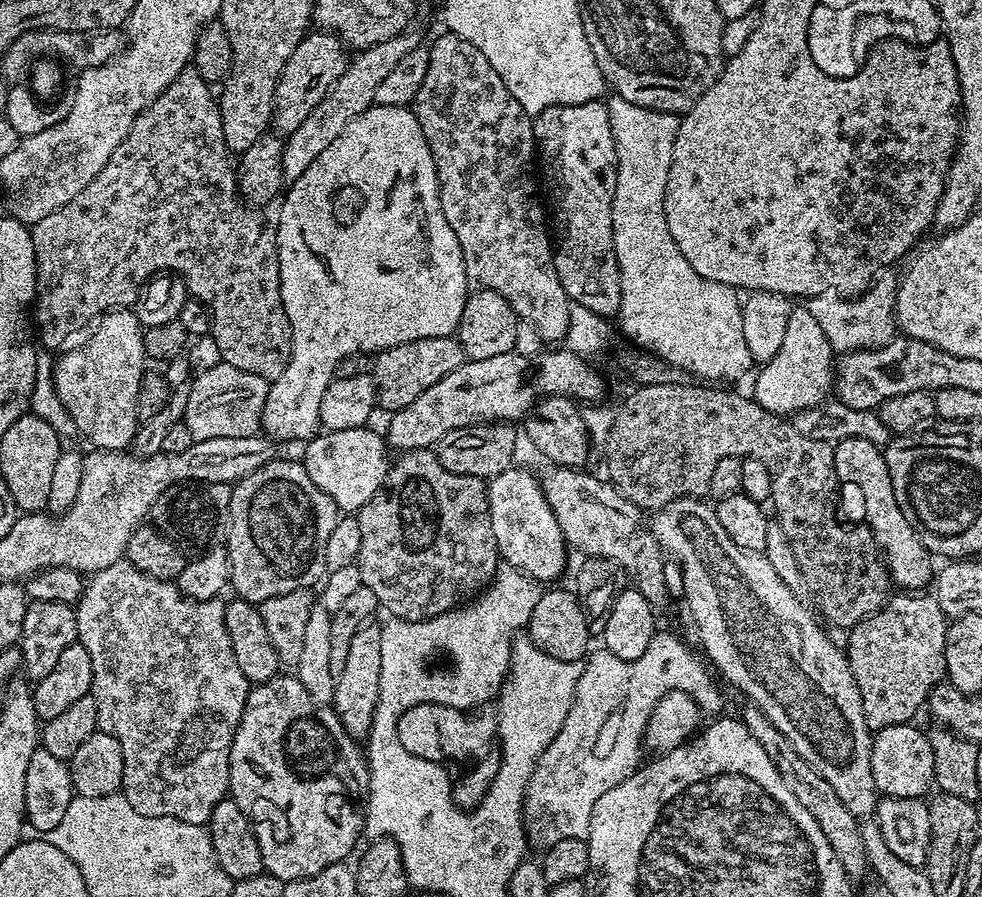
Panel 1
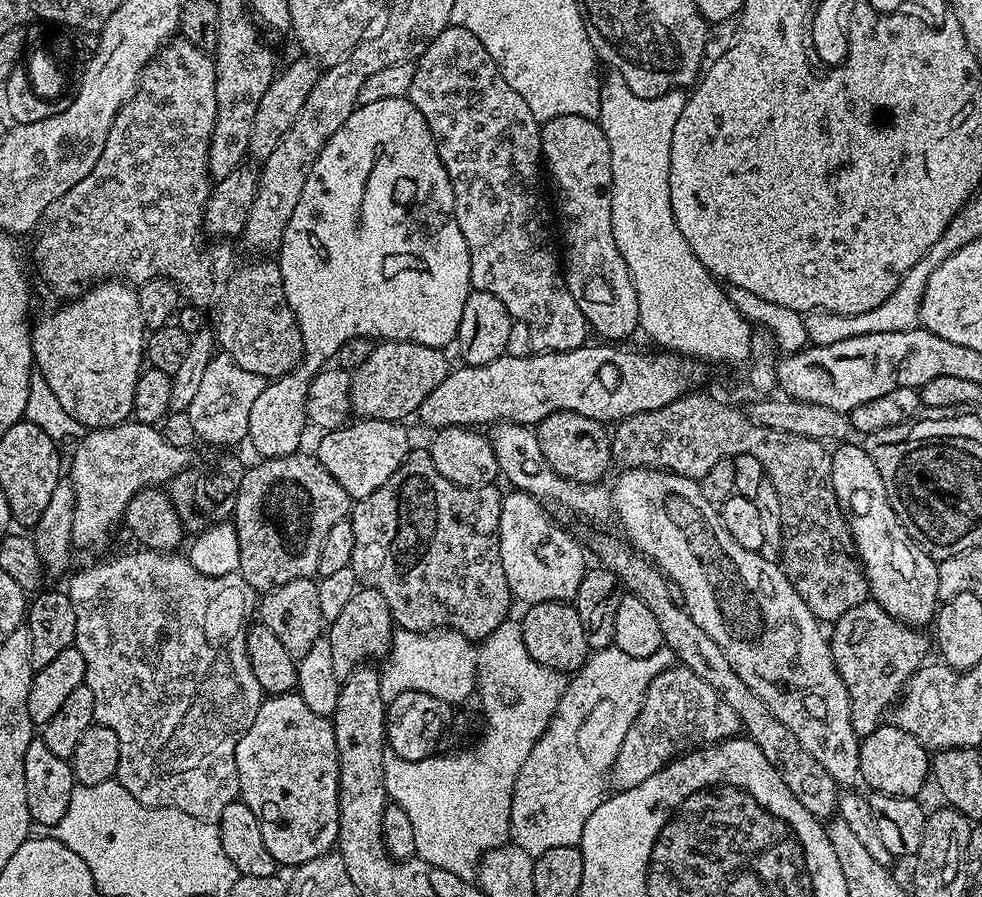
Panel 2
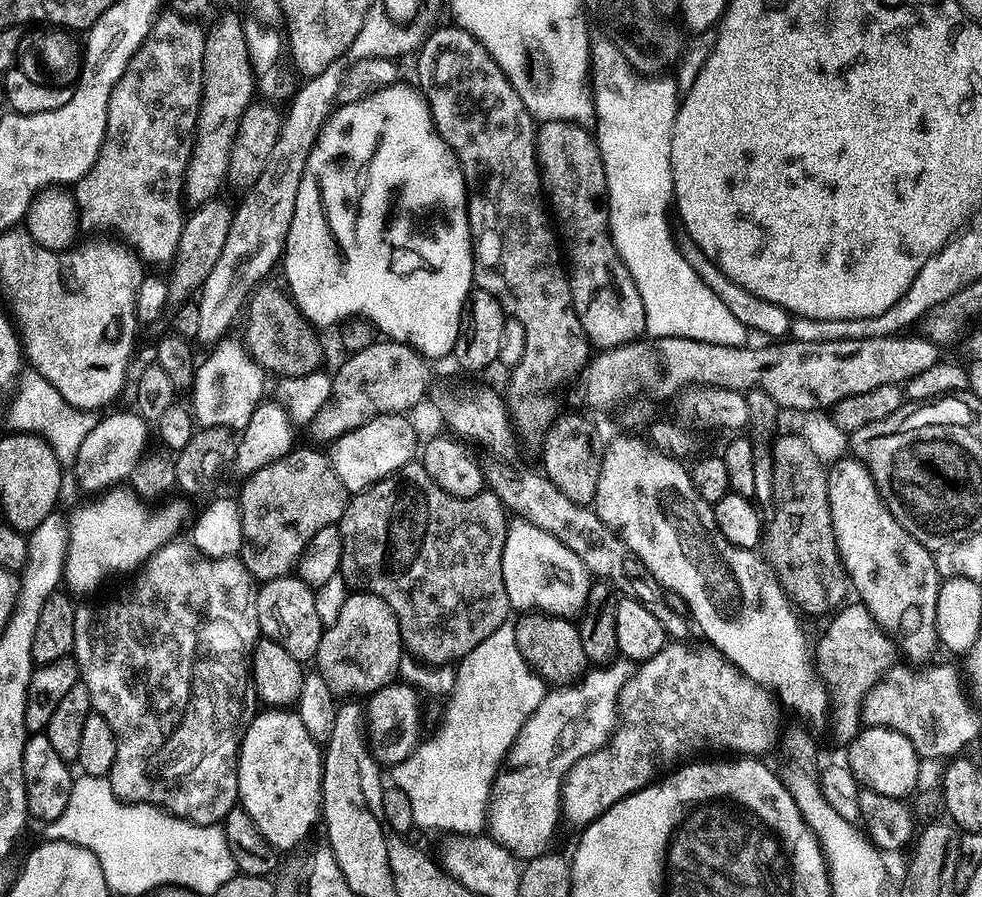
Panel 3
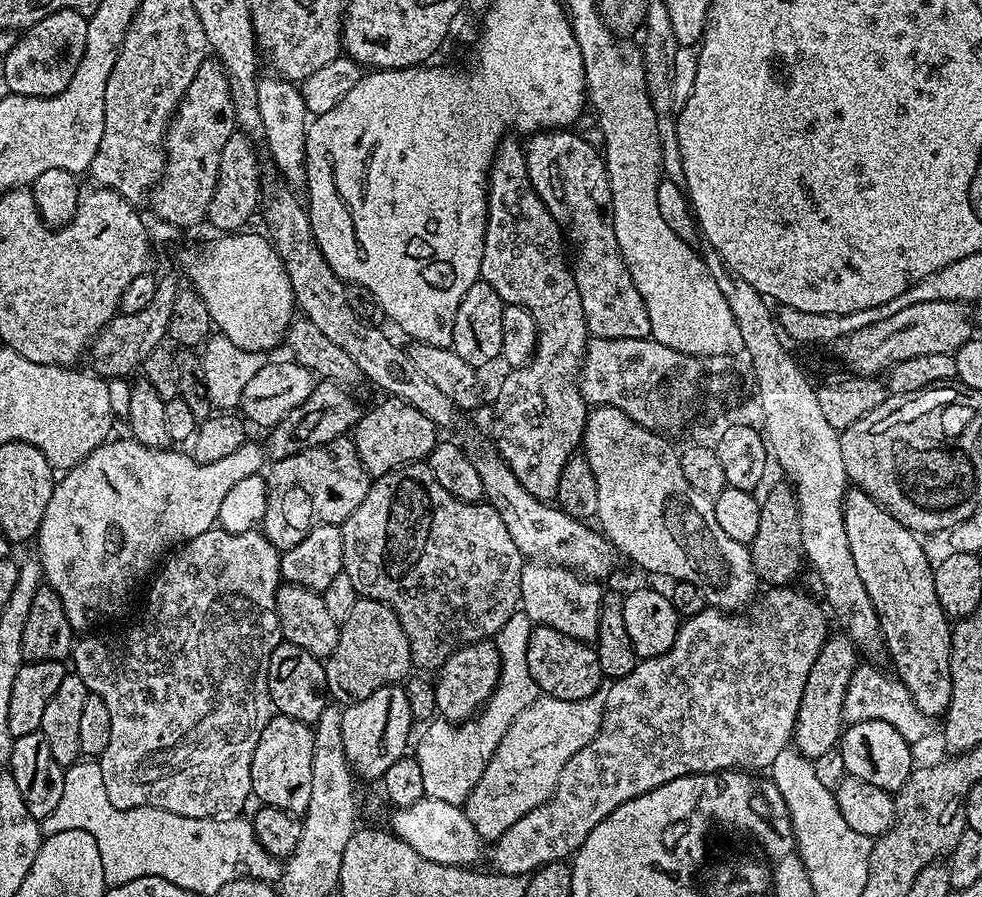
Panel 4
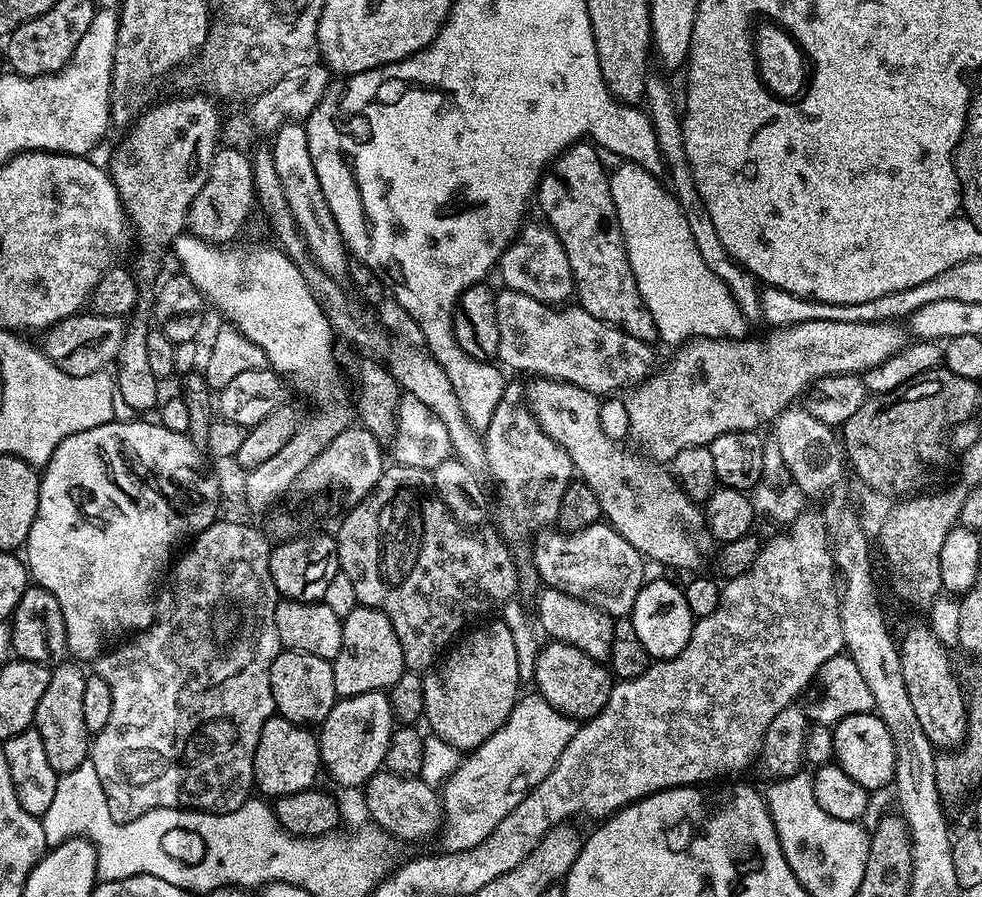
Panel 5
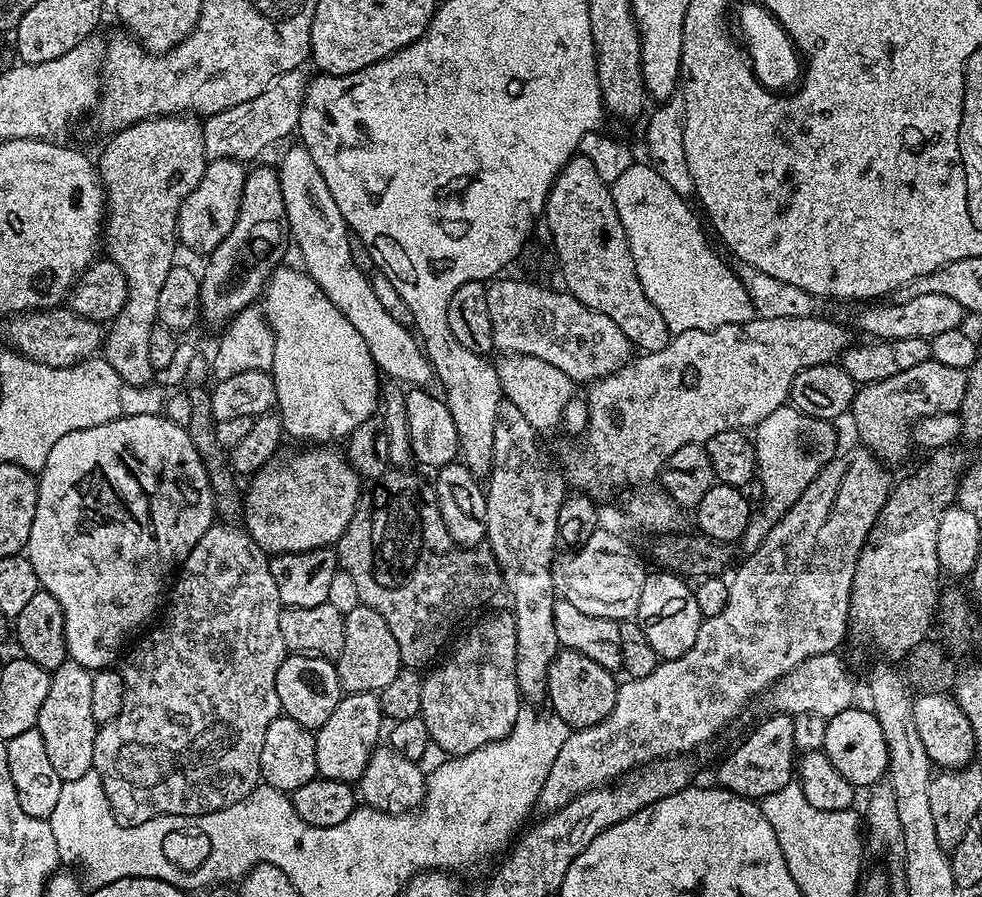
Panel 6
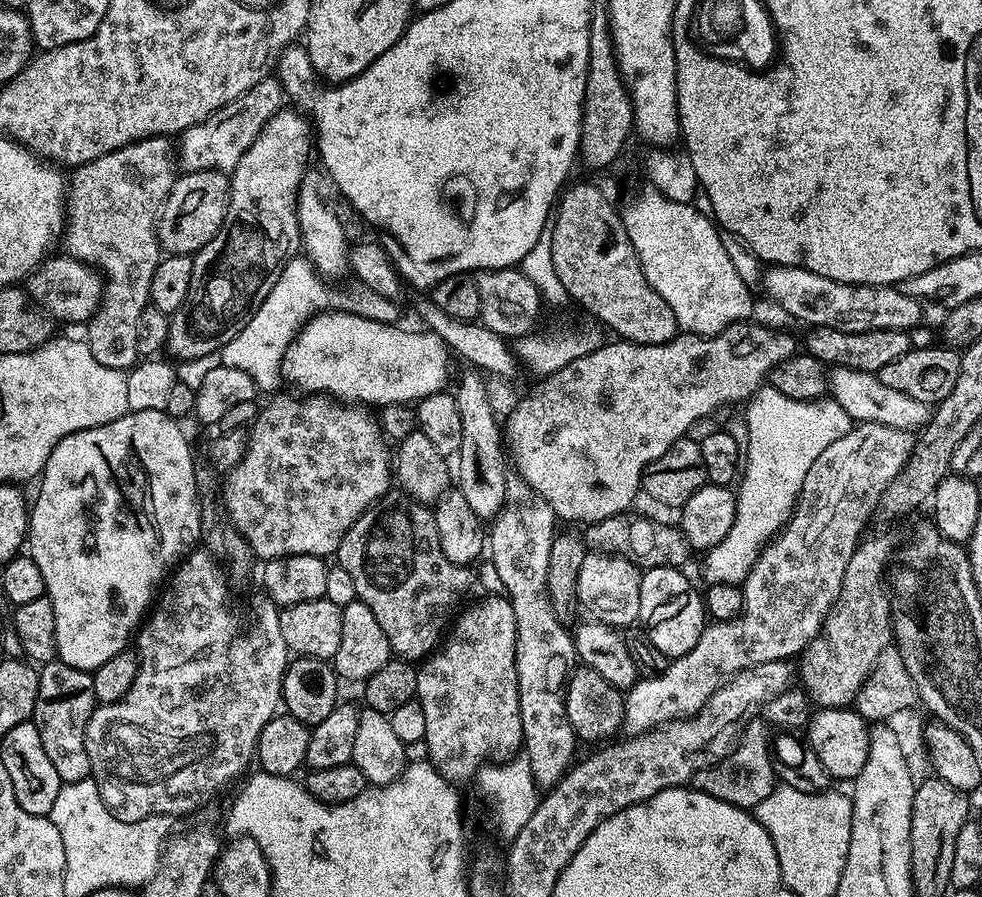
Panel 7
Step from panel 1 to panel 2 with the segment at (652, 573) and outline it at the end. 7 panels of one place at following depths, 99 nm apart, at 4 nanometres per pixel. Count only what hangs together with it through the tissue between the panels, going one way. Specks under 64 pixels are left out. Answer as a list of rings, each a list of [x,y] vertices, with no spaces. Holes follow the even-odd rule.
[[[497,423],[491,429],[490,439],[494,454],[498,458],[500,476],[508,479],[512,483],[509,485],[515,491],[530,494],[535,500],[547,502],[549,505],[550,503],[557,504],[558,507],[565,508],[566,511],[573,512],[574,515],[581,516],[584,520],[609,519],[611,521],[613,519],[611,491],[607,487],[603,488],[604,484],[600,482],[583,484],[556,473],[549,462],[546,462],[546,457],[542,454],[541,447],[538,446],[536,433],[529,425]]]

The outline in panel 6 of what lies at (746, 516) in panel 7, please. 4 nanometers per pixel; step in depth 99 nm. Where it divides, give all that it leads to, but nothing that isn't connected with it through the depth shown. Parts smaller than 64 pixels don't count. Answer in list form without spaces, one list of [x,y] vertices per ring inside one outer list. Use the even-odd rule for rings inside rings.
[[[785,406],[774,410],[770,418],[763,420],[754,429],[756,445],[756,467],[758,469],[758,485],[764,491],[764,501],[752,513],[752,520],[746,526],[742,541],[745,553],[758,550],[774,527],[784,515],[798,502],[798,498],[810,486],[810,482],[822,467],[812,453],[804,452],[804,444],[817,444],[820,448],[832,448],[836,444],[836,432],[827,420],[816,420],[807,416],[797,408]],[[756,435],[756,436],[755,436]]]

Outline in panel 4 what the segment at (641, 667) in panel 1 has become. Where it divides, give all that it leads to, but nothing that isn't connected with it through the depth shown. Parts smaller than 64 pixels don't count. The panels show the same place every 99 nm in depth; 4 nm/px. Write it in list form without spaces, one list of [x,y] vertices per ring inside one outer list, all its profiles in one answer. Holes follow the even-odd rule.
[[[540,694],[534,703],[518,714],[518,718],[514,718],[510,730],[502,734],[502,742],[498,742],[498,750],[494,750],[486,770],[482,770],[482,778],[478,778],[474,790],[470,790],[462,805],[484,842],[495,842],[499,836],[506,834],[506,830],[510,830],[510,826],[514,826],[514,822],[518,822],[523,816],[530,814],[530,810],[542,806],[550,799],[558,786],[558,778],[566,762],[570,762],[570,758],[578,754],[582,746],[586,746],[596,737],[603,717],[603,695],[597,694],[585,700],[563,700]]]

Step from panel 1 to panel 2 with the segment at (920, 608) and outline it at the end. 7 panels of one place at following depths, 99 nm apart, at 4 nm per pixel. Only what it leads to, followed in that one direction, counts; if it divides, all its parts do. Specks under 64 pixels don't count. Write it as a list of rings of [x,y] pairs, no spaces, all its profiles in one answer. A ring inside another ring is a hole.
[[[871,598],[854,606],[854,610],[846,610],[833,628],[836,629],[830,632],[830,643],[834,666],[852,695],[852,725],[856,735],[863,738],[880,727],[900,699],[908,679],[925,663],[930,640],[920,633],[923,631],[919,627],[895,620]]]

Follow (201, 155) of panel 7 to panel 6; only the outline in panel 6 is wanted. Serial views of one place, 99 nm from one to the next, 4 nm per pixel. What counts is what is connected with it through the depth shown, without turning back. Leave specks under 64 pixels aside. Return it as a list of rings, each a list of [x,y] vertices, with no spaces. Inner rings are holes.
[[[297,70],[282,74],[271,88],[258,94],[258,98],[207,117],[203,121],[205,155],[211,160],[230,158],[244,164],[255,156],[262,155],[271,144],[286,139],[291,132],[293,135],[300,126],[304,92],[308,89],[309,77],[302,73],[303,71]]]

